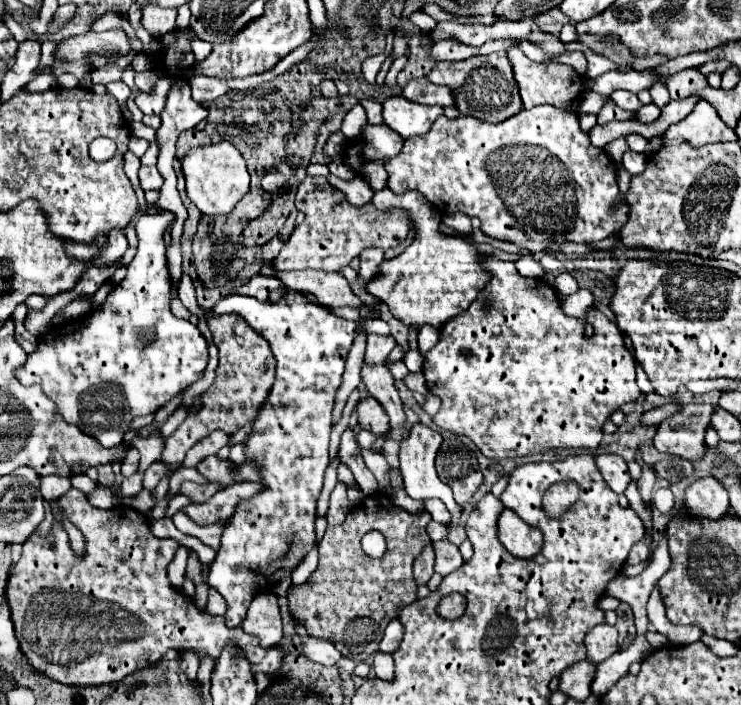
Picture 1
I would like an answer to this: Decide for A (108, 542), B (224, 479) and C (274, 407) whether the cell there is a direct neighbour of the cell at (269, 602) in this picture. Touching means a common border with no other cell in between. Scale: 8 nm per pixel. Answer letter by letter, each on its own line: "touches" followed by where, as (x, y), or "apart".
A: touches (258, 639)
B: apart
C: touches (250, 604)

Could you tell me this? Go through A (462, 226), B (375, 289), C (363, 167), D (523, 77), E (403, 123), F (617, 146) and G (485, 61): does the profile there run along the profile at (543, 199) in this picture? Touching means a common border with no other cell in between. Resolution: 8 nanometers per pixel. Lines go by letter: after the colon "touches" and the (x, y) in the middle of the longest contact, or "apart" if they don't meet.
A: touches (458, 212)
B: touches (421, 194)
C: touches (389, 160)
D: touches (543, 105)
E: touches (427, 131)
F: touches (609, 157)
G: touches (491, 121)

